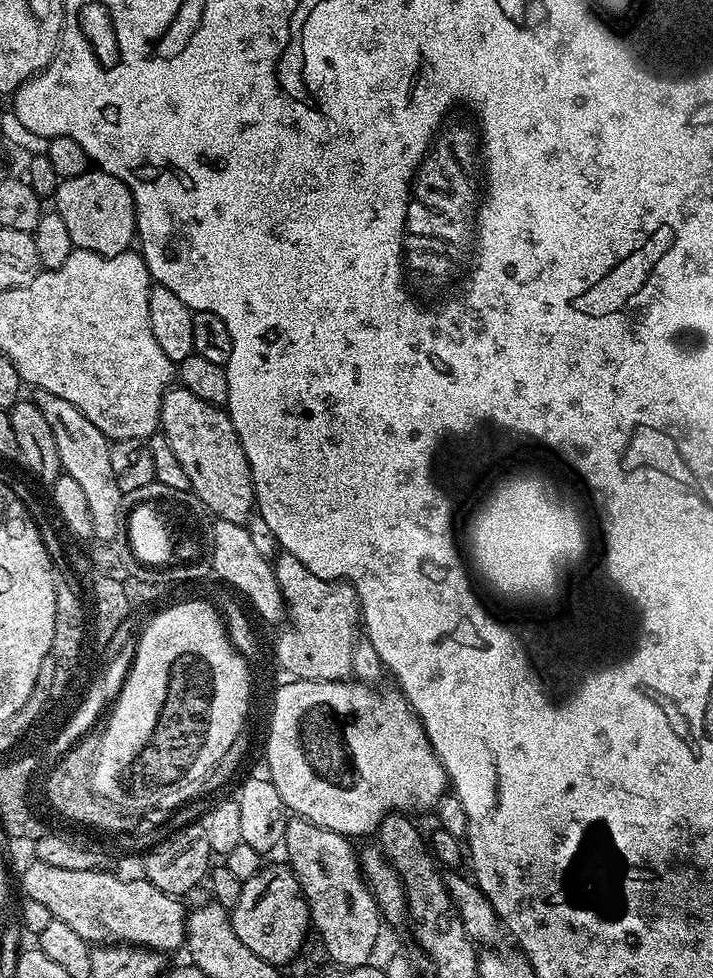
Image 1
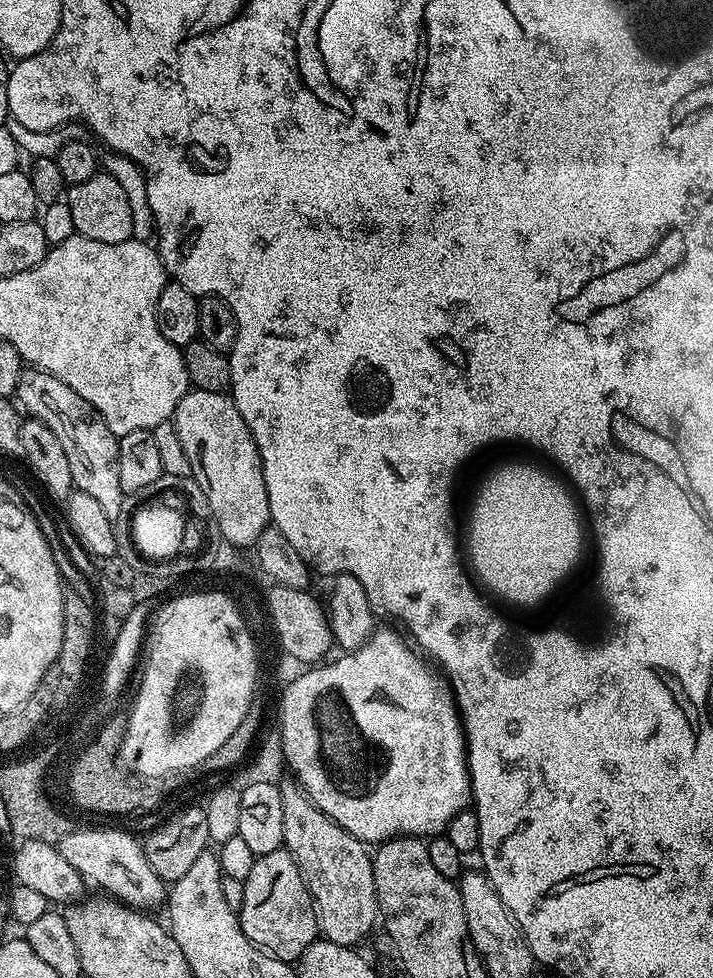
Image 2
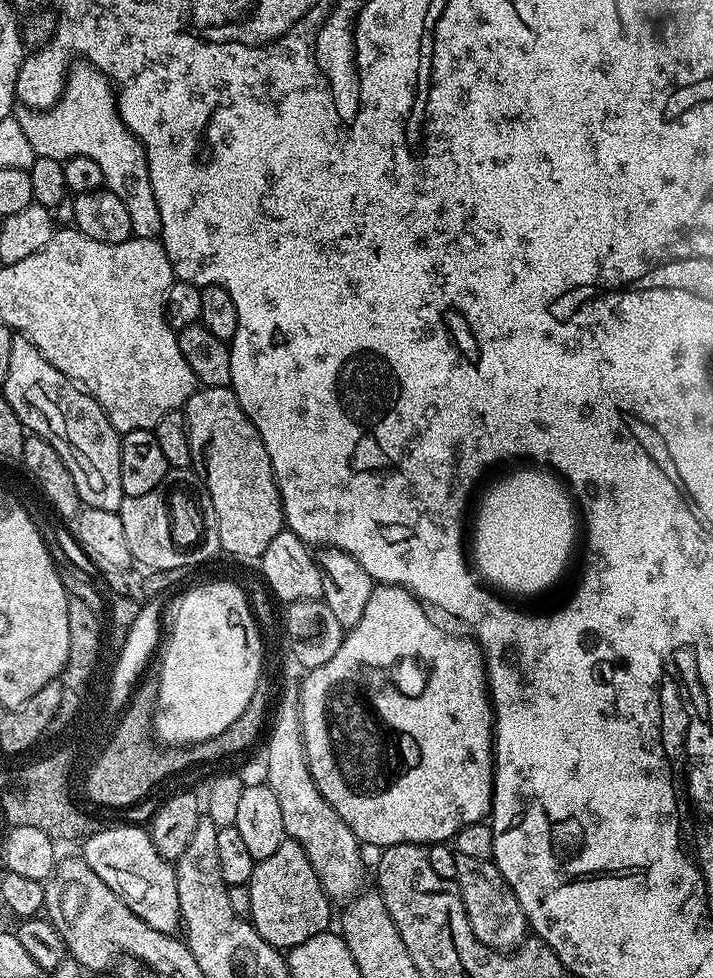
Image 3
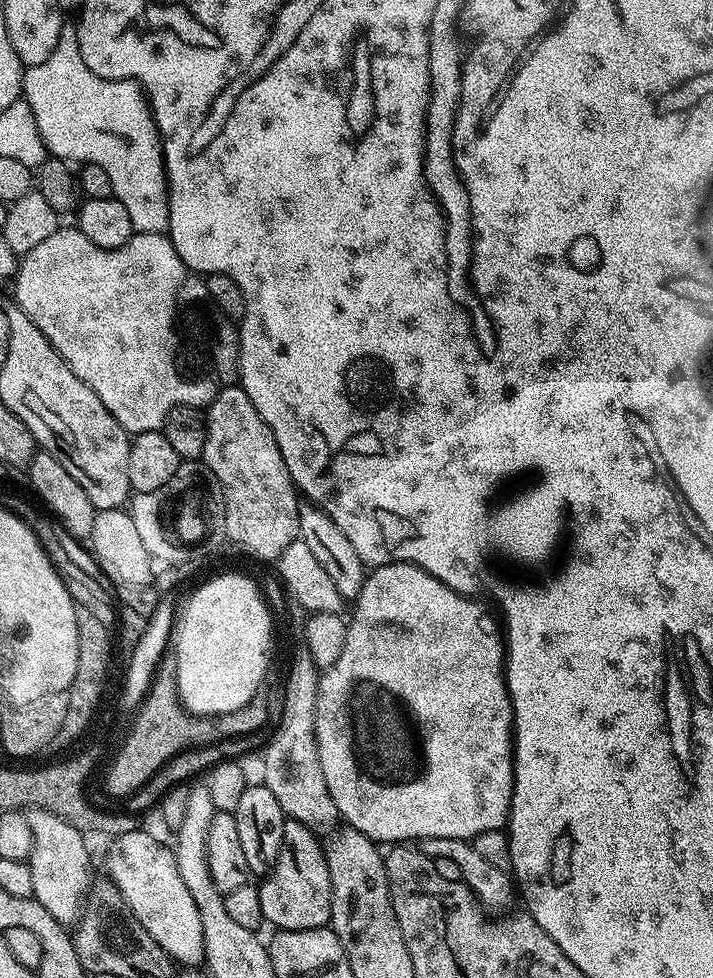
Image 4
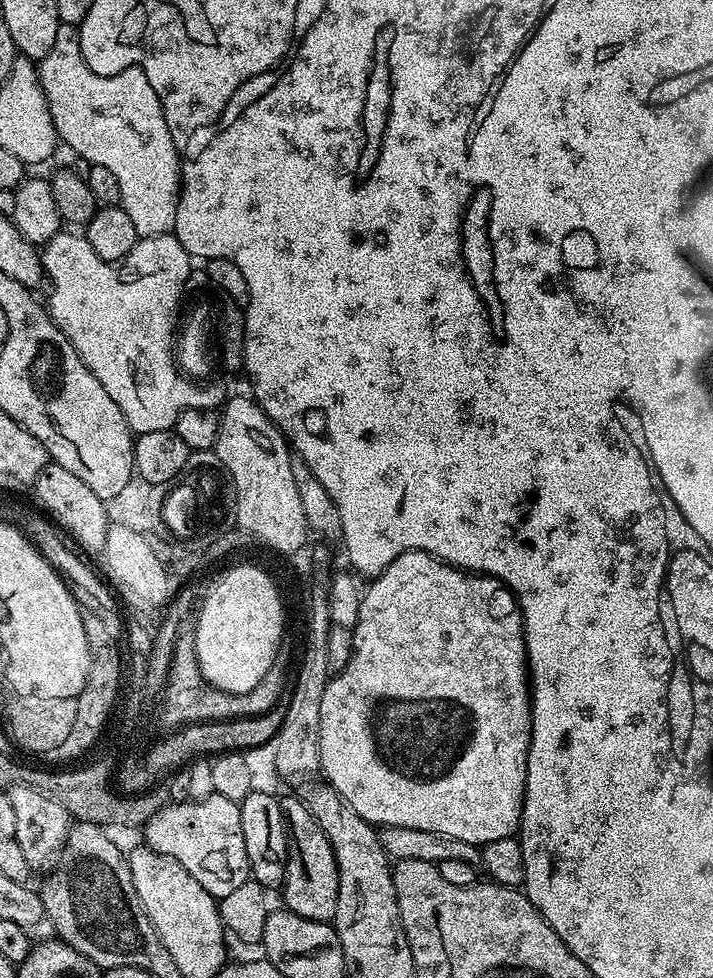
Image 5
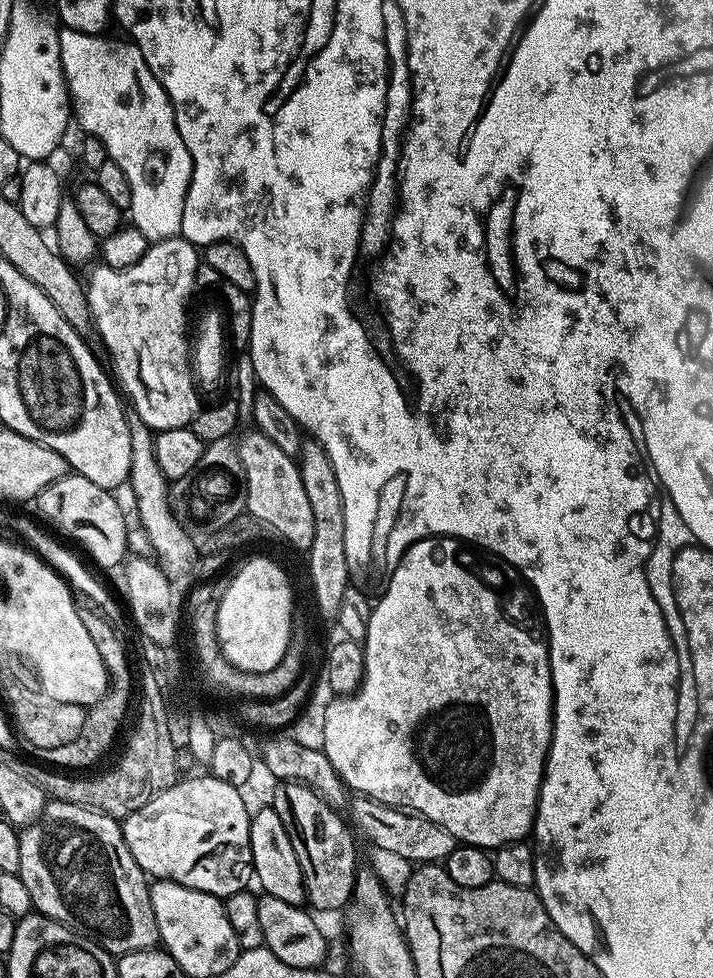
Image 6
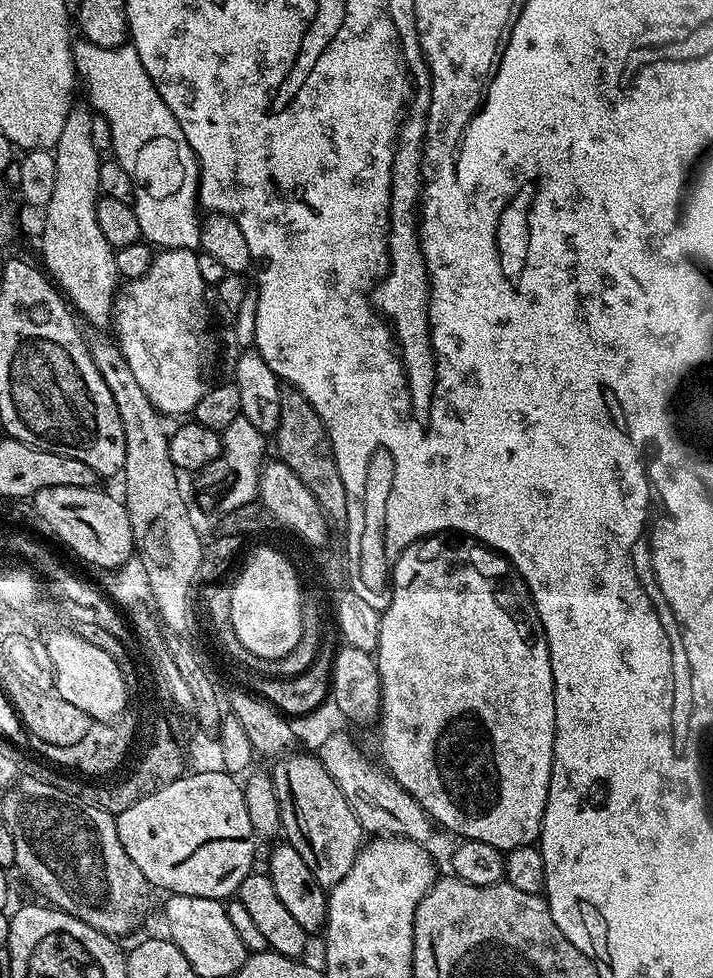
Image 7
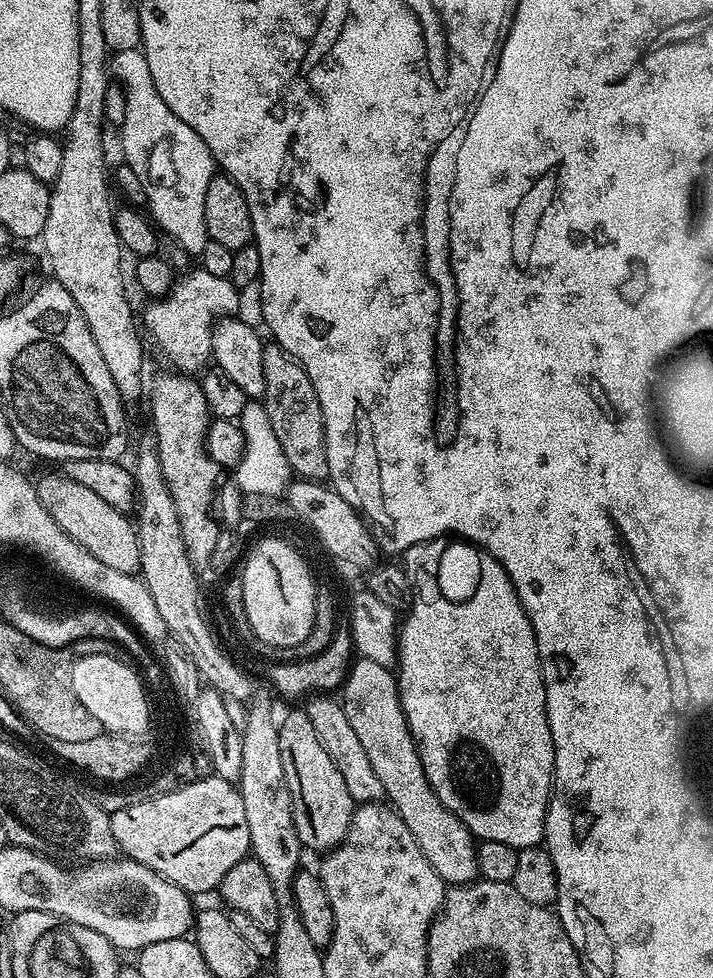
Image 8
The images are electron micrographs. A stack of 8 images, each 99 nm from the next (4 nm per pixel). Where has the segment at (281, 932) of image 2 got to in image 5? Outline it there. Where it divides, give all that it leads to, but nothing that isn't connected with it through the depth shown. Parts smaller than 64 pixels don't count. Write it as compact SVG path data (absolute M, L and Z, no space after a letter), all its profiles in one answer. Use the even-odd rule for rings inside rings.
M299 795L279 797L284 828L288 831L288 861L282 885L283 907L302 918L332 922L338 910L338 862L334 850Z

